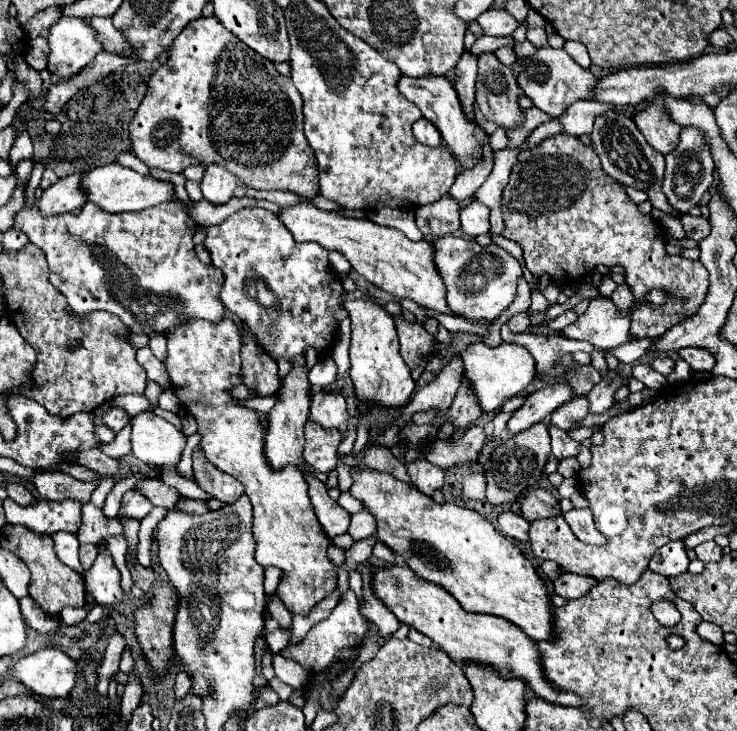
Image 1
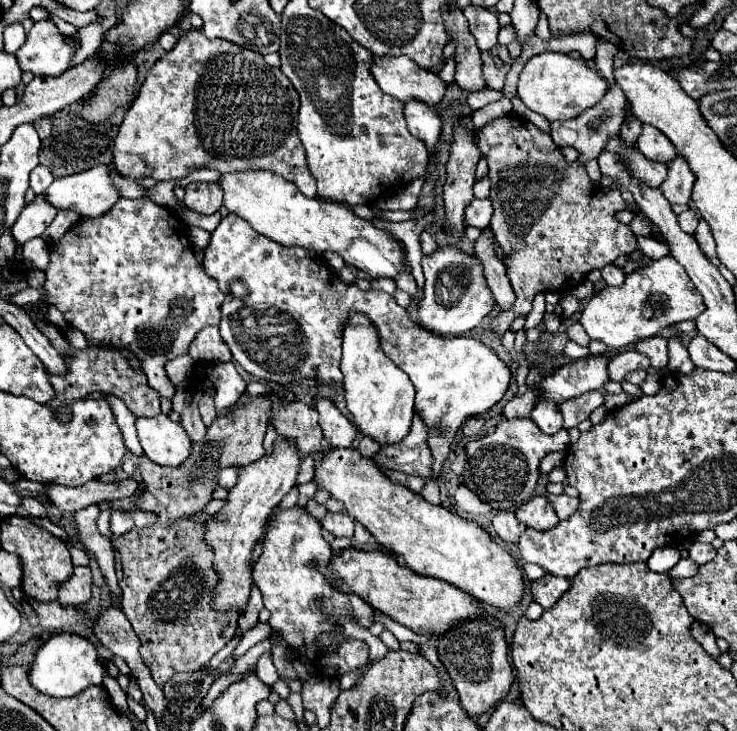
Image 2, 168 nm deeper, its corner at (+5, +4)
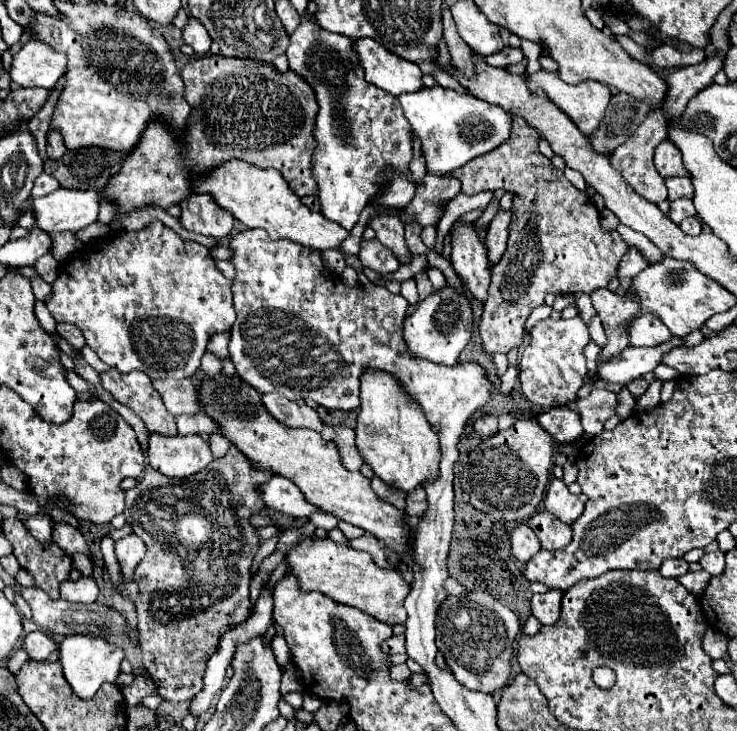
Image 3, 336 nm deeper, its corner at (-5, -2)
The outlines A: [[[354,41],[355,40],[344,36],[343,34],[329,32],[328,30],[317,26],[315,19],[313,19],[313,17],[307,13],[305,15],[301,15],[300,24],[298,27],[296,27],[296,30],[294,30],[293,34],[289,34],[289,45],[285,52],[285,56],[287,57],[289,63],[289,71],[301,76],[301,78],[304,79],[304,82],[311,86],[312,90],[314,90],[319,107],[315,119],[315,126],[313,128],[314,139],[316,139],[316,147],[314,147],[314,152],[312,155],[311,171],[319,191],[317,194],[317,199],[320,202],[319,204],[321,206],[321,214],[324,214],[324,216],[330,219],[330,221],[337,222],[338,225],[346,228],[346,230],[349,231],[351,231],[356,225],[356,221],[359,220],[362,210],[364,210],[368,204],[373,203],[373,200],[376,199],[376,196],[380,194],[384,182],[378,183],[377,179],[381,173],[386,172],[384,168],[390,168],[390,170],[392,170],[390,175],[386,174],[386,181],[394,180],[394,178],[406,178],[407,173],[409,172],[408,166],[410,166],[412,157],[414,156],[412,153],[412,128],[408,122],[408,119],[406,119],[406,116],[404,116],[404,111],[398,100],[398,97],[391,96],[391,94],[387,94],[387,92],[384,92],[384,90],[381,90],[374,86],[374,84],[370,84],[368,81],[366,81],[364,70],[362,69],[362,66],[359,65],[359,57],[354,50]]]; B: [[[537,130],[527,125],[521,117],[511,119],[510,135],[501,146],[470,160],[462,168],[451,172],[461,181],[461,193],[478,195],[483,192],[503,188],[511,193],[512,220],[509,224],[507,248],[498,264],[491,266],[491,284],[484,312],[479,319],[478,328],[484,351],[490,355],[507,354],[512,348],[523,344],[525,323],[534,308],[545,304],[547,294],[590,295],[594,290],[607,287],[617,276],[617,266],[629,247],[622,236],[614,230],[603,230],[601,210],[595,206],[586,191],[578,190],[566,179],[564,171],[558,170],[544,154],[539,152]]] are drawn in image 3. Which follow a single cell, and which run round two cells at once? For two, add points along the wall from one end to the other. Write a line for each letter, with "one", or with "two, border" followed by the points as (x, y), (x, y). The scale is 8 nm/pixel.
A: one
B: one

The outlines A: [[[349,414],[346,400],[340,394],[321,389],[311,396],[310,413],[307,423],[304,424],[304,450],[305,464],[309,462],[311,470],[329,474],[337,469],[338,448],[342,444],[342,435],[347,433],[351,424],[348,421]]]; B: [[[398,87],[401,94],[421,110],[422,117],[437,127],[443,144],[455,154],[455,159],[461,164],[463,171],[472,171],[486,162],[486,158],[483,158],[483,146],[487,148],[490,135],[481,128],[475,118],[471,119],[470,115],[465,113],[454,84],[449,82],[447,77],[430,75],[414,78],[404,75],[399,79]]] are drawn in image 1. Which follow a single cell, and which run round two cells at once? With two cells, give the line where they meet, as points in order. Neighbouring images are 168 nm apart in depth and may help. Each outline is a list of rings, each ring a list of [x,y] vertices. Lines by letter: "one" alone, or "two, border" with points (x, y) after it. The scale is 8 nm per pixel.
A: two, border (307, 419), (320, 423), (327, 428), (334, 427), (342, 434)
B: one

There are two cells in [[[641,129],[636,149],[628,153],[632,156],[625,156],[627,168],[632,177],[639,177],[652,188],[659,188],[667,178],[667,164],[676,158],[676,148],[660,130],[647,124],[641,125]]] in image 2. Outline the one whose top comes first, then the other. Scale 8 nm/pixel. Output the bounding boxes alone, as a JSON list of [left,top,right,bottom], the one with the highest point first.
[[636,124,676,164],[625,150,668,188]]

